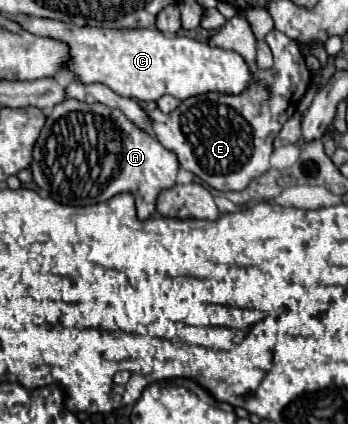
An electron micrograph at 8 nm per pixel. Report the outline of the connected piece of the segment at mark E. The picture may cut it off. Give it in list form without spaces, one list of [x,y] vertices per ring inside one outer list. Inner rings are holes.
[[[233,16],[231,20],[227,20],[227,24],[209,40],[211,46],[219,46],[219,48],[225,48],[225,50],[235,50],[239,52],[245,62],[249,64],[253,76],[255,76],[255,82],[241,94],[241,96],[225,96],[225,94],[203,94],[203,96],[193,96],[193,98],[187,98],[183,100],[177,110],[169,112],[169,114],[163,114],[159,108],[155,110],[145,110],[147,116],[151,118],[151,130],[153,130],[153,136],[169,150],[173,150],[179,158],[179,164],[181,168],[189,170],[193,176],[201,178],[205,184],[209,184],[211,188],[215,190],[221,190],[221,192],[231,192],[231,190],[245,190],[247,184],[261,176],[263,172],[269,170],[269,156],[273,152],[273,138],[275,134],[283,128],[283,124],[295,114],[295,106],[297,106],[297,100],[303,98],[305,90],[309,88],[311,84],[311,72],[307,70],[305,66],[305,60],[301,56],[299,60],[299,44],[291,38],[287,38],[283,32],[279,30],[271,30],[267,36],[265,36],[265,42],[269,44],[271,48],[271,54],[273,54],[273,66],[269,70],[261,70],[255,62],[255,54],[257,54],[257,38],[251,30],[251,24],[245,20],[245,18],[239,18],[239,16]]]

